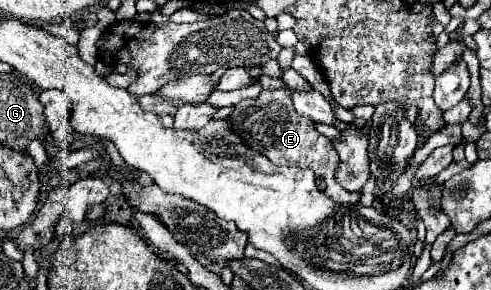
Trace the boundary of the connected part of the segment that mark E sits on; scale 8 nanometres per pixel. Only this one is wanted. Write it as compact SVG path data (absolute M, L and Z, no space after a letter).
M288 85L268 91L262 89L262 93L256 99L244 99L238 105L232 107L230 117L226 117L232 131L258 153L266 155L274 165L298 165L308 167L316 173L316 179L326 183L324 193L340 203L340 205L356 205L360 199L360 193L350 193L342 189L342 185L336 181L336 169L340 165L340 157L332 145L330 139L320 135L316 131L316 123L308 117L302 117L296 113L292 105L292 89Z

